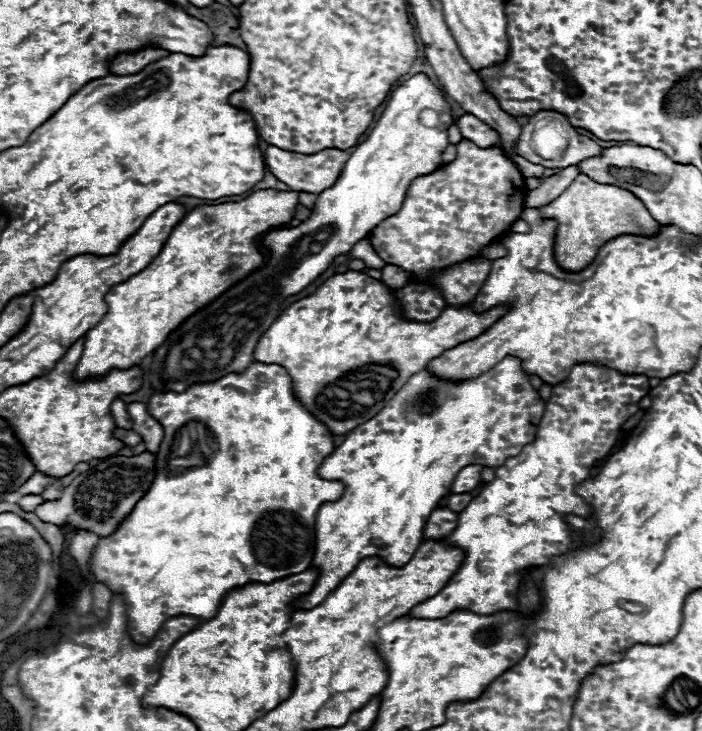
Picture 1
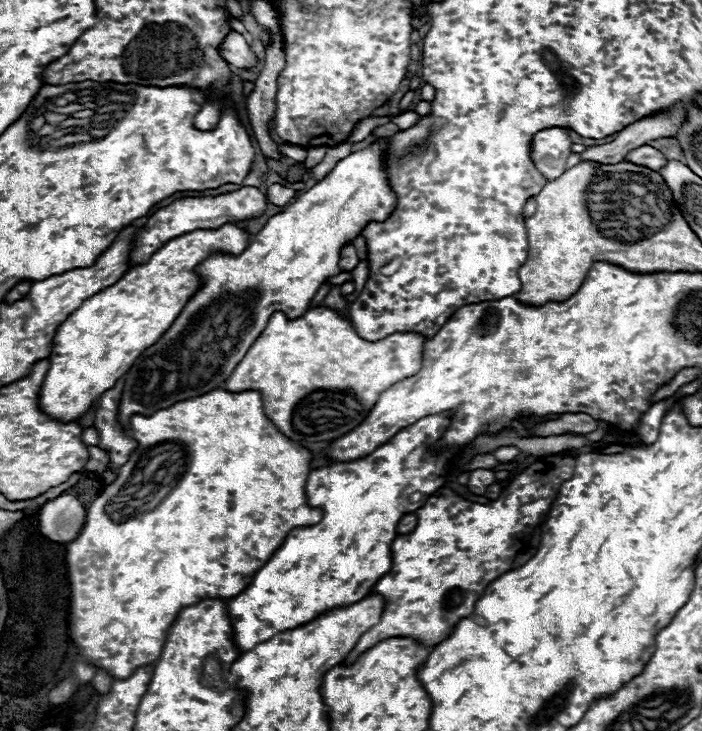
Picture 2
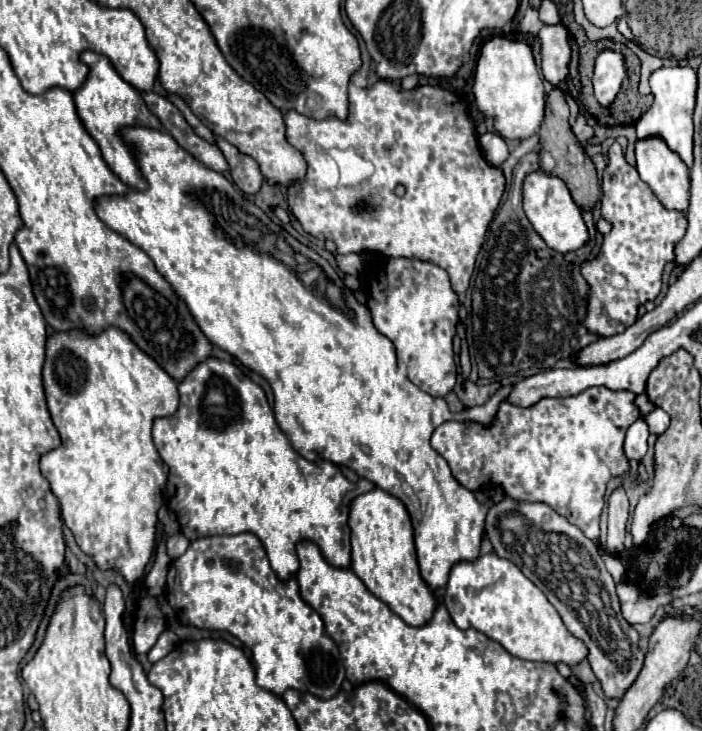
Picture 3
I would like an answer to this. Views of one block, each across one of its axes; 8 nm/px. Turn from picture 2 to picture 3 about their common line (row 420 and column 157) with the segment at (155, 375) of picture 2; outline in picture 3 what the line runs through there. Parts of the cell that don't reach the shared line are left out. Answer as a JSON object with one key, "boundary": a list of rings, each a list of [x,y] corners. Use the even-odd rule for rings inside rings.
{"boundary":[[[84,50],[80,58],[88,66],[88,76],[86,76],[84,84],[72,94],[74,104],[76,104],[76,112],[78,112],[84,128],[88,130],[88,134],[100,146],[100,152],[102,152],[106,164],[110,166],[110,170],[126,186],[142,190],[142,188],[146,188],[146,182],[142,180],[142,174],[138,170],[138,164],[136,164],[132,150],[122,142],[122,138],[118,136],[118,130],[124,126],[146,126],[146,128],[160,130],[158,118],[146,108],[146,102],[142,100],[140,92],[134,90],[130,84],[126,84],[118,76],[118,72],[112,68],[112,64],[106,56],[100,56],[92,50]]]}

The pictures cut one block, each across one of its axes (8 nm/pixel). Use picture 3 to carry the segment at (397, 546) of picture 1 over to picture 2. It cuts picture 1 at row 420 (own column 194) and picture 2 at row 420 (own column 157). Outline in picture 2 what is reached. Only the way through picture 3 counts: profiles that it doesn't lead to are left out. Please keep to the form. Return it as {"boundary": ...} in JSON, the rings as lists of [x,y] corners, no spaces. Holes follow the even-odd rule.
{"boundary":[[[444,414],[426,416],[416,424],[400,430],[390,442],[378,446],[368,456],[344,462],[330,464],[320,470],[312,470],[306,480],[306,500],[312,508],[322,510],[322,520],[314,526],[292,530],[284,544],[274,552],[274,556],[256,572],[250,586],[246,586],[238,596],[228,600],[228,618],[232,624],[232,640],[238,646],[240,654],[252,650],[256,644],[262,644],[282,630],[294,630],[312,622],[314,618],[340,608],[350,606],[362,600],[380,576],[392,566],[390,544],[396,538],[396,524],[406,512],[414,512],[424,504],[424,500],[434,494],[448,476],[448,466],[460,452],[460,448],[434,456],[432,444],[448,428],[450,420]]]}

